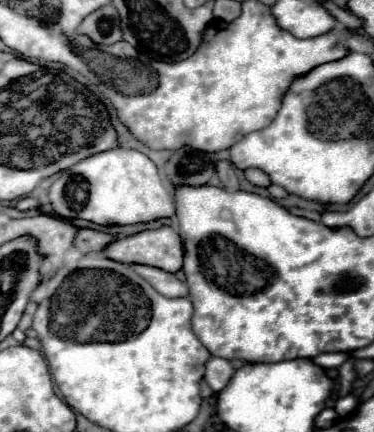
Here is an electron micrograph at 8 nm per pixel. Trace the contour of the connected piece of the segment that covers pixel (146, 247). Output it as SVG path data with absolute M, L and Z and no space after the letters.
M171 227L147 229L113 241L105 249L107 257L121 263L143 263L175 273L183 267L181 237Z

